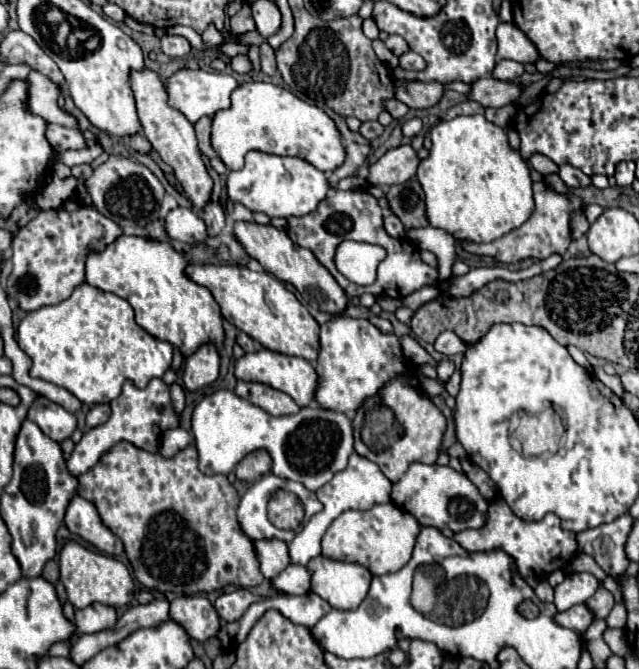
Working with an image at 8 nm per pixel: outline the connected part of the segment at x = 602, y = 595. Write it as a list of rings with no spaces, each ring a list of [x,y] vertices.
[[[601,585],[601,587],[597,589],[597,593],[587,601],[587,607],[595,613],[595,619],[605,619],[605,617],[611,613],[613,605],[615,605],[615,599],[613,599],[613,595],[611,595],[603,585]]]

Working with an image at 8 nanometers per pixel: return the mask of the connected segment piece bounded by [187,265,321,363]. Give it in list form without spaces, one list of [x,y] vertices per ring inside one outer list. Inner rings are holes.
[[[189,265],[187,275],[213,293],[223,317],[231,325],[259,341],[265,349],[283,355],[297,355],[309,363],[317,361],[321,349],[319,323],[277,277],[265,271],[249,271],[247,267],[239,269],[237,265]]]

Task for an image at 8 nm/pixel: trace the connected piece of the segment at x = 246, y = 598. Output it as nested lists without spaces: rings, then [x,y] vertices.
[[[235,589],[233,593],[223,593],[221,597],[217,597],[217,601],[215,601],[215,609],[217,609],[217,613],[219,613],[219,617],[221,619],[225,619],[225,621],[237,621],[237,619],[241,619],[241,615],[249,609],[249,605],[251,603],[255,603],[258,600],[265,600],[267,597],[253,595],[251,591],[247,591],[247,589]]]

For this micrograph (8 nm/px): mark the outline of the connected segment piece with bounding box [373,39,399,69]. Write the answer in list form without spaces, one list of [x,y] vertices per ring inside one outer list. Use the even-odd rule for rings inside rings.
[[[375,39],[373,41],[373,49],[375,49],[375,53],[377,53],[377,57],[387,65],[387,67],[391,67],[391,69],[395,69],[397,65],[399,65],[399,59],[383,45],[383,41],[381,39]]]

